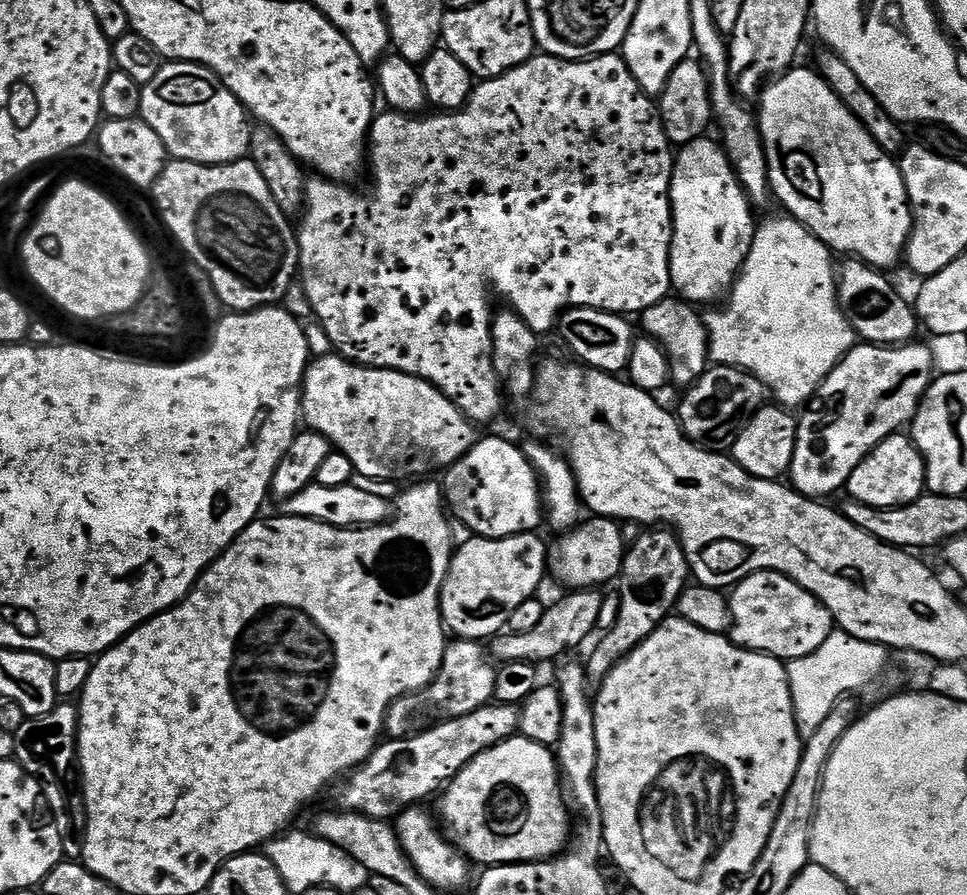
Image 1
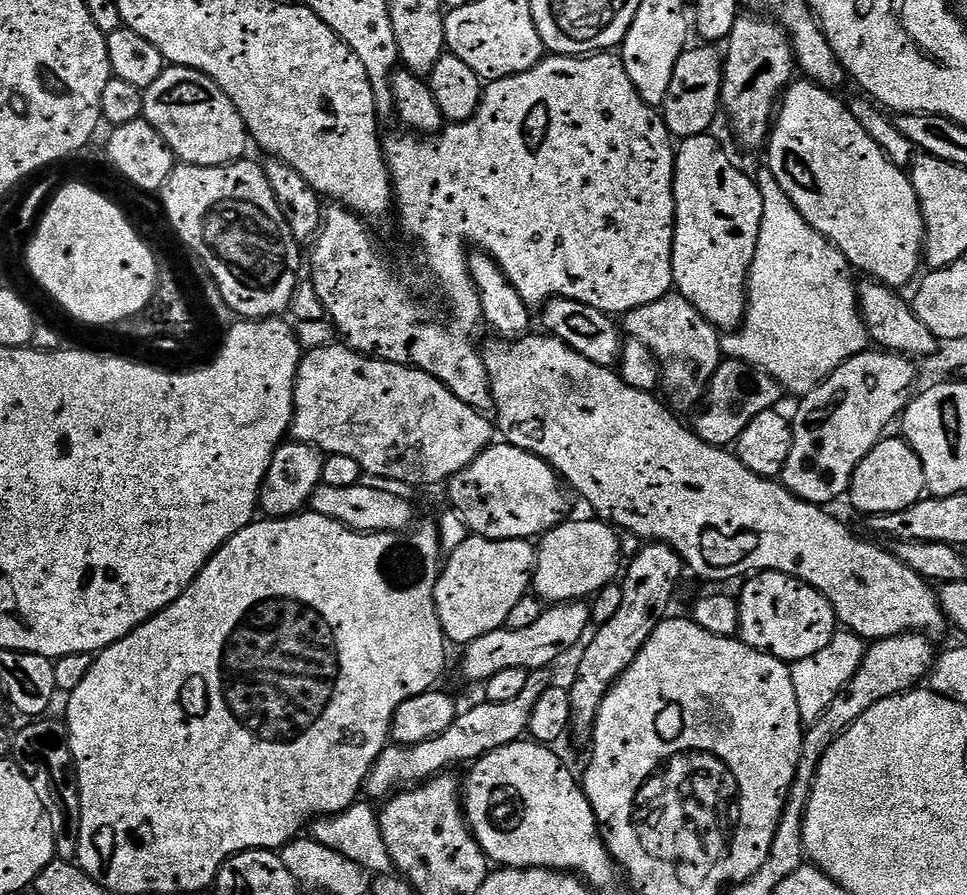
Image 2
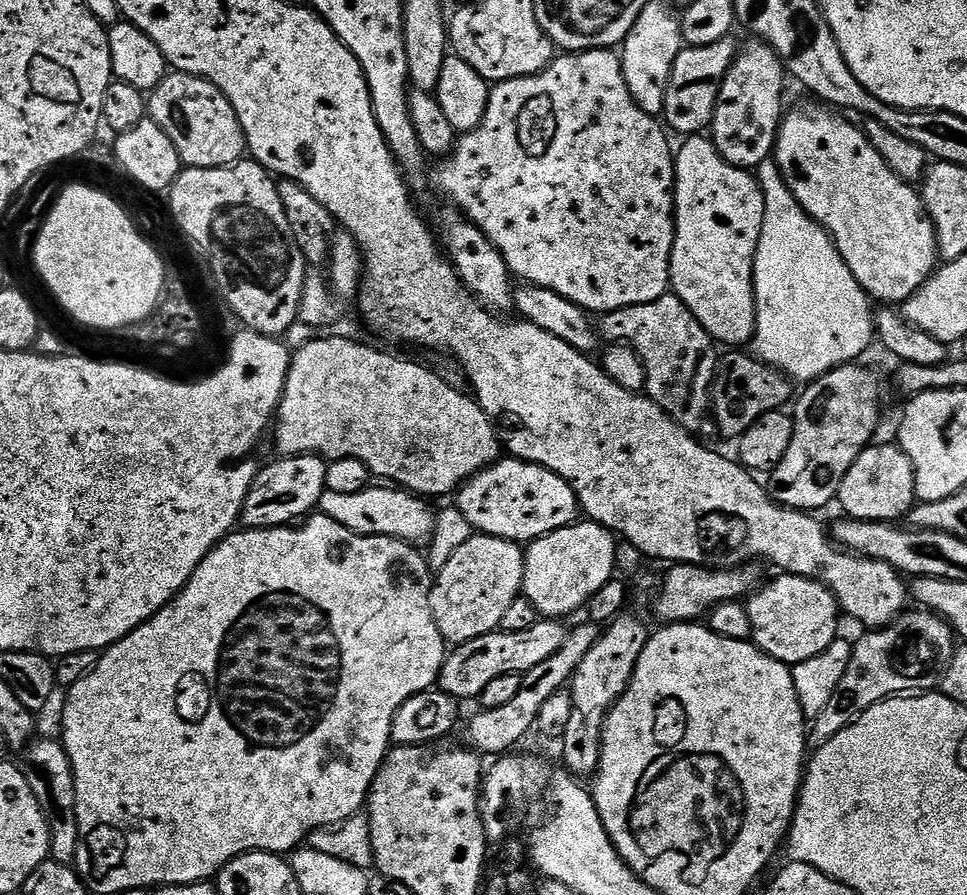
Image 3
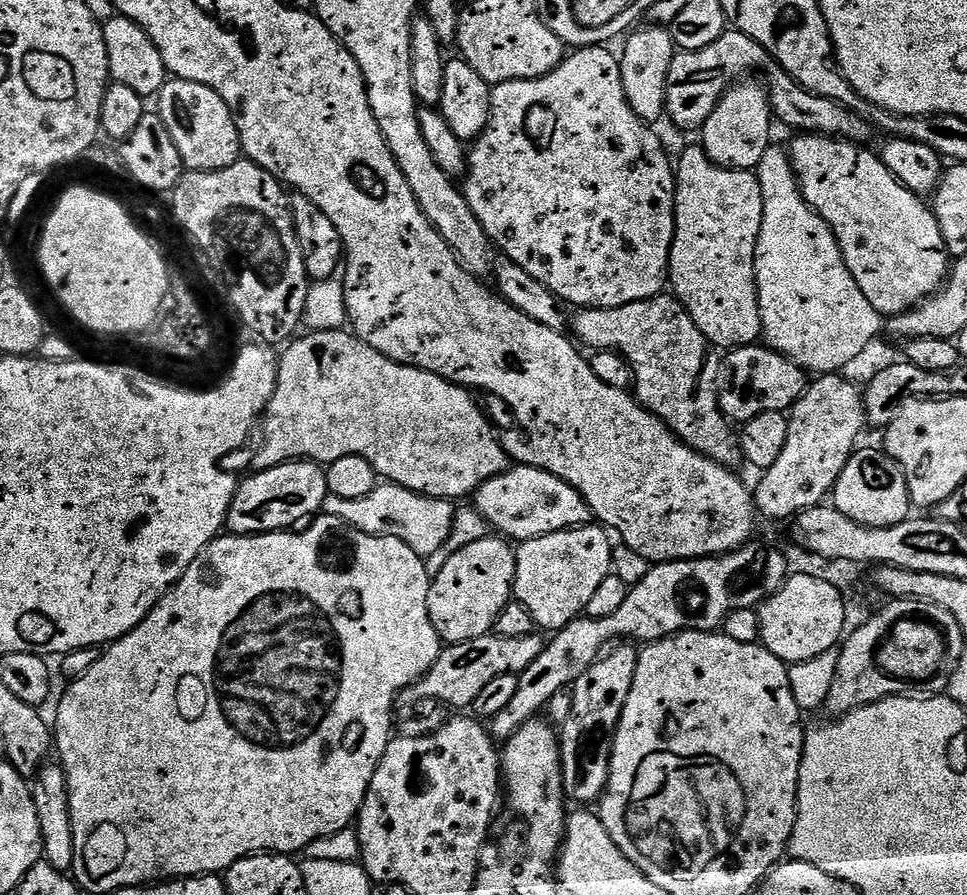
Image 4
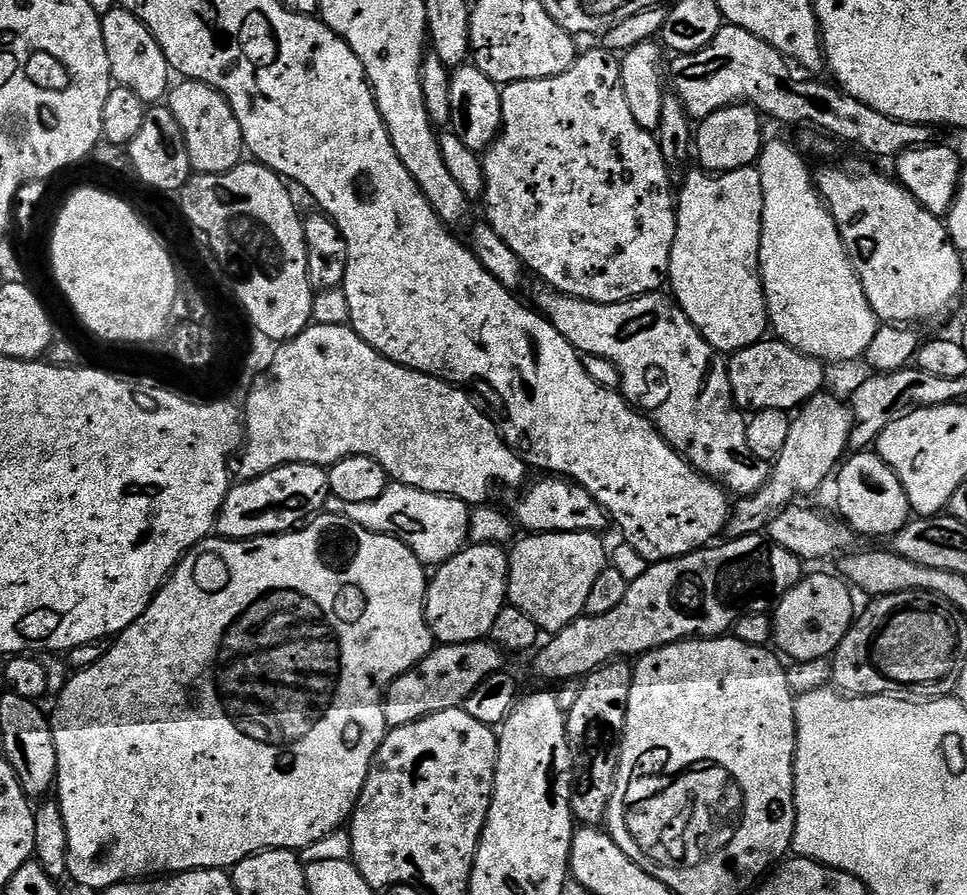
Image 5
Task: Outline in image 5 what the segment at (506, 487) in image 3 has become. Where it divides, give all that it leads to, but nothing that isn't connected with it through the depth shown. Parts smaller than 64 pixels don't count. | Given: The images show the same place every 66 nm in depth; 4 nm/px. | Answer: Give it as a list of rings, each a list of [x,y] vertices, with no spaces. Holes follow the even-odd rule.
[[[564,478],[540,479],[544,480],[538,481],[537,484],[529,483],[519,493],[521,496],[516,504],[514,520],[521,529],[528,528],[524,530],[532,534],[538,532],[603,533],[604,520],[606,524],[604,507],[581,484],[573,484]]]

